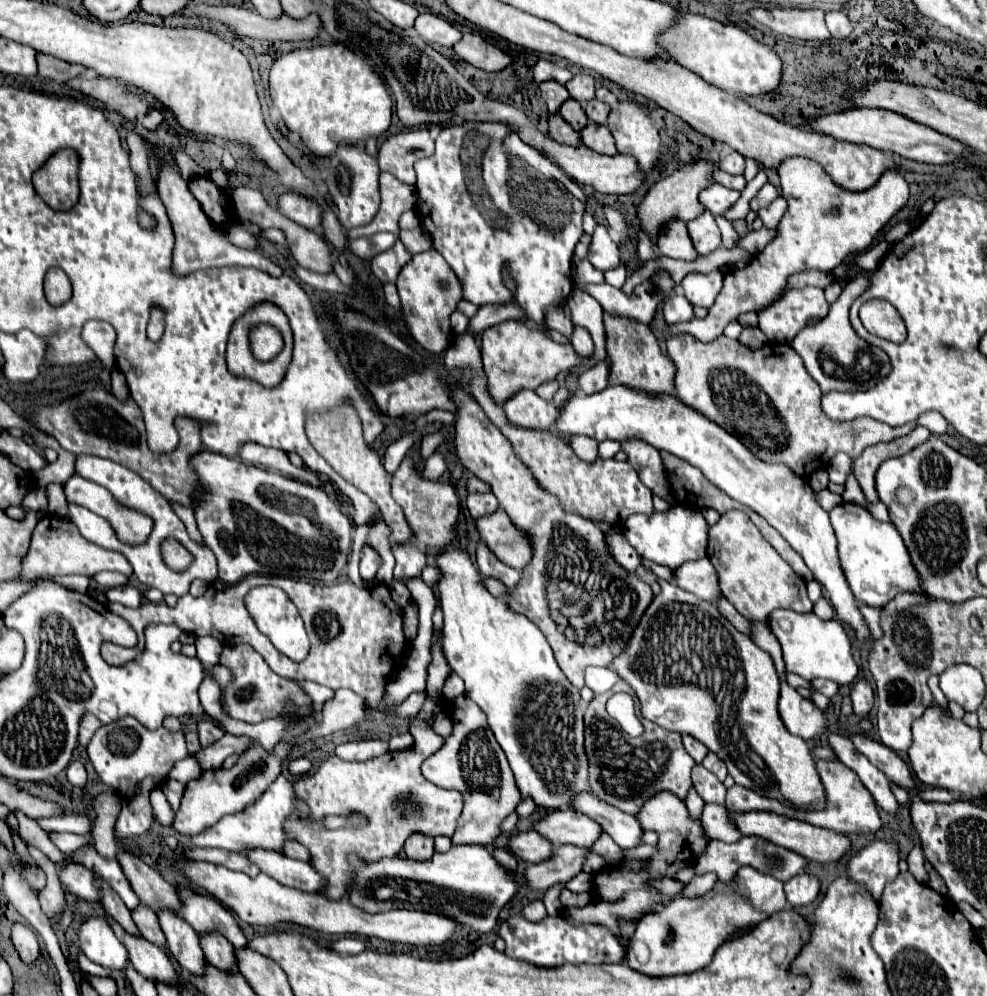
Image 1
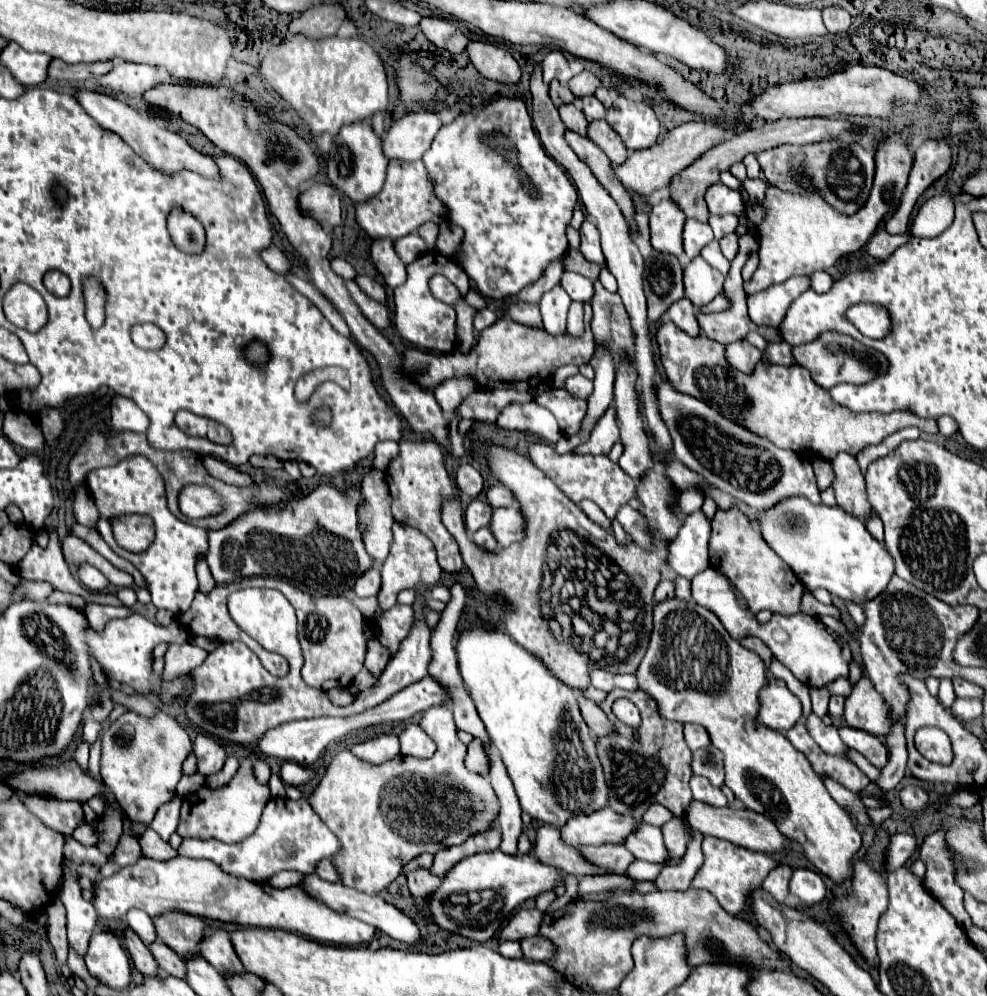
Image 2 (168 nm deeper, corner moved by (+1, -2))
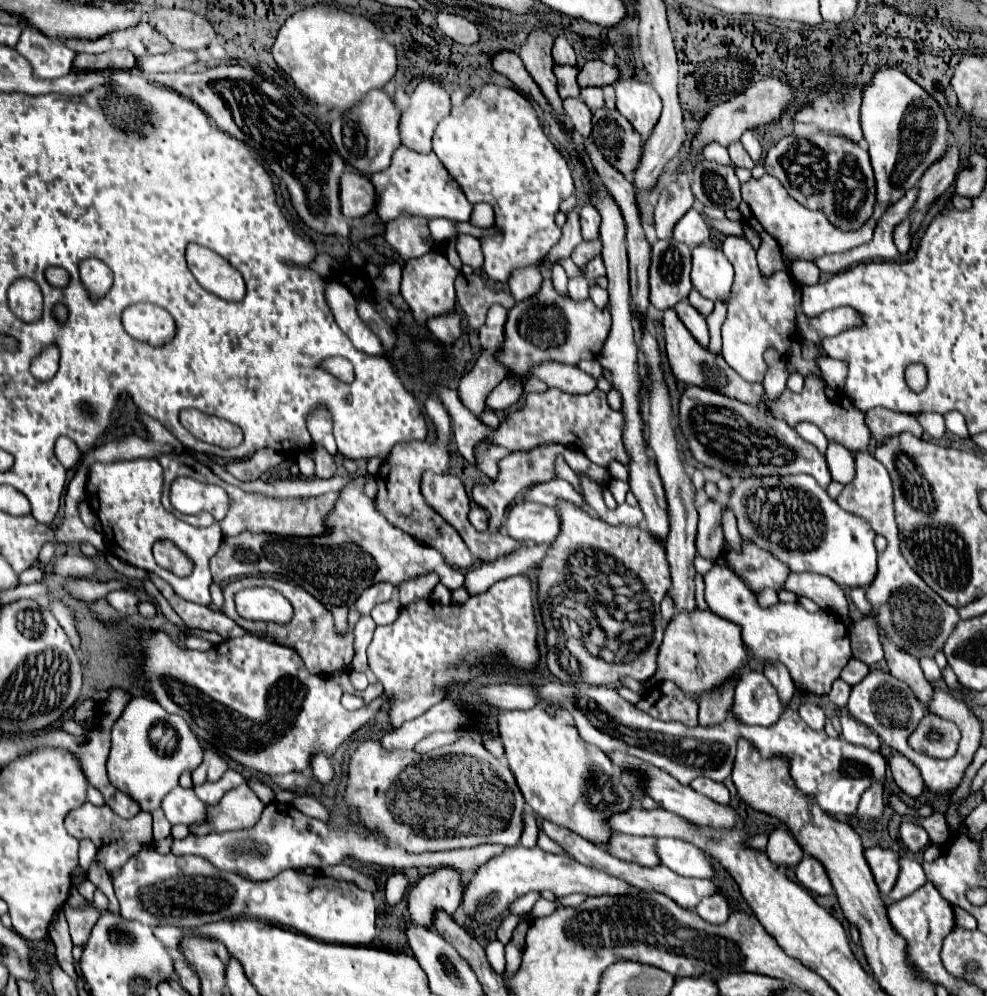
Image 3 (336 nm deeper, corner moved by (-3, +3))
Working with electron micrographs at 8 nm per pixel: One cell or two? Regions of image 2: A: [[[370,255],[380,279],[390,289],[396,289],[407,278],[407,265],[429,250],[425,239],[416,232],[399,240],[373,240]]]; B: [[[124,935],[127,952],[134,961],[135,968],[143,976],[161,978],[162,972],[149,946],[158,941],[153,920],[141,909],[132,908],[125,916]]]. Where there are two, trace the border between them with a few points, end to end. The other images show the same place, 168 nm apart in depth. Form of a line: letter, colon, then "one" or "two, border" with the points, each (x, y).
A: two, border (395, 241), (395, 251), (406, 266)
B: two, border (126, 925), (137, 936), (148, 947)

